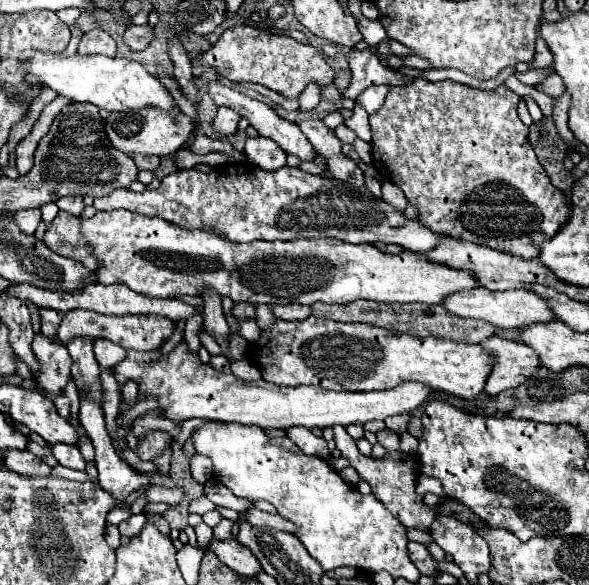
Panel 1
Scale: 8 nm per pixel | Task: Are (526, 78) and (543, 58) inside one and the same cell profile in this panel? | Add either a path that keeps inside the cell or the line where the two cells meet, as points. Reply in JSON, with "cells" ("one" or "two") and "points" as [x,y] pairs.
{"cells":"two","points":[[518,73],[527,72],[527,70],[531,69],[538,70],[552,68]]}

